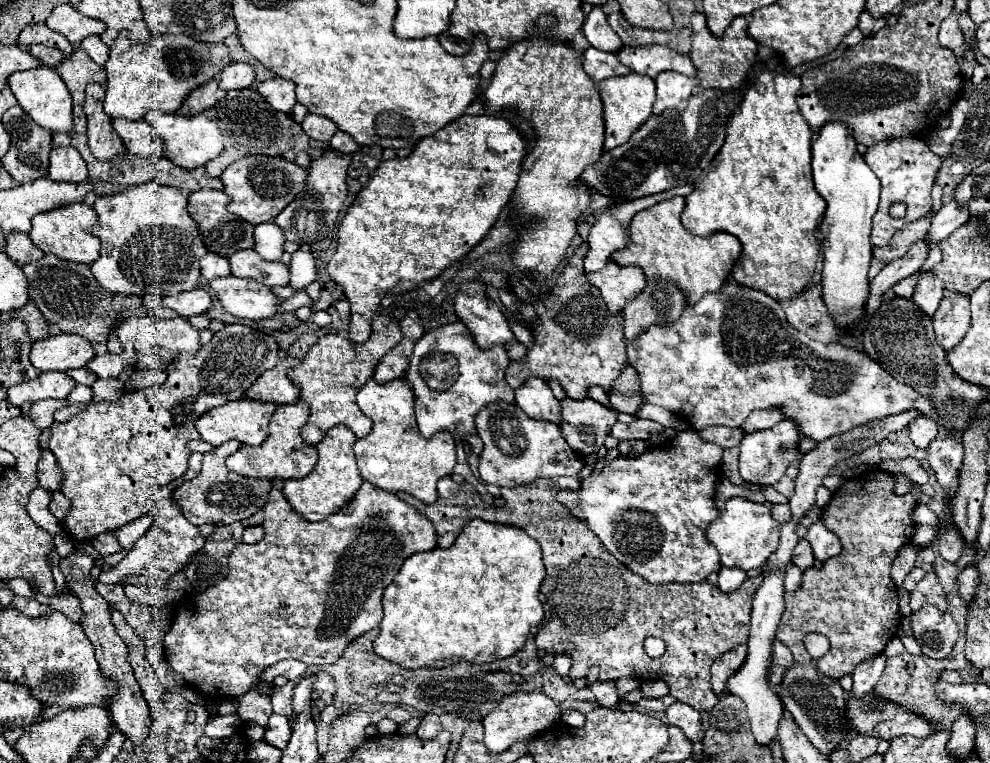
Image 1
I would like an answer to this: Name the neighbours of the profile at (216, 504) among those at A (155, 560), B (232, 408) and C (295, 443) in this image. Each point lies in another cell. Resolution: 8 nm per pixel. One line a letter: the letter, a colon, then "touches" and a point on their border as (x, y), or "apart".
A: touches (181, 510)
B: touches (227, 440)
C: touches (240, 473)

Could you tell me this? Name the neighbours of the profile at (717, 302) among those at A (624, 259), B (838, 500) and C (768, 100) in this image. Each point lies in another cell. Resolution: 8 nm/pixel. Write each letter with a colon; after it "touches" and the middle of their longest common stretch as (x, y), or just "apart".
A: touches (710, 291)
B: touches (913, 534)
C: touches (754, 288)

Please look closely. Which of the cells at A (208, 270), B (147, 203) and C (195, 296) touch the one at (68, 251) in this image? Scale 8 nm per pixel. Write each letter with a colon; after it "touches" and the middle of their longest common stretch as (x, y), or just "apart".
A: apart
B: touches (96, 235)
C: apart

